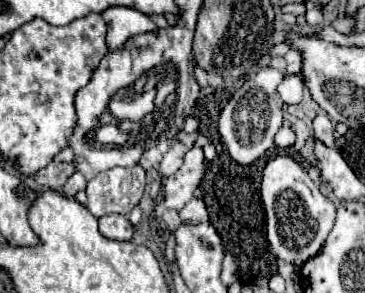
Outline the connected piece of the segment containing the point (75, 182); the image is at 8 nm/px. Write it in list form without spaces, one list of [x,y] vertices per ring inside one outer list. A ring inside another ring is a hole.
[[[75,171],[75,173],[69,177],[69,181],[65,183],[65,187],[63,187],[63,193],[65,193],[67,197],[73,197],[77,191],[85,189],[85,185],[87,185],[85,177],[83,177],[79,171]]]

